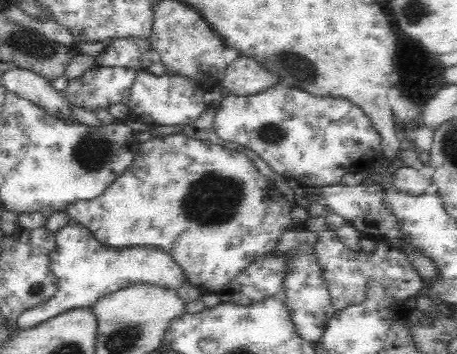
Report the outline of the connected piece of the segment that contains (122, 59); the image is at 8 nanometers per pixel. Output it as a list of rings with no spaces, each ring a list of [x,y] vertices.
[[[140,38],[113,39],[96,57],[96,66],[129,67],[141,71],[140,60],[150,48],[149,40]]]

